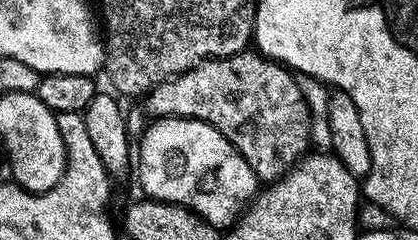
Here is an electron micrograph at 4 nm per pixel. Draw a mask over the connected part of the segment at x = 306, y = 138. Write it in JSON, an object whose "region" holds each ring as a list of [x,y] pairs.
{"region":[[[254,50],[239,51],[224,59],[206,59],[191,71],[155,87],[146,96],[145,103],[155,117],[196,119],[213,125],[245,157],[260,184],[270,185],[283,178],[287,172],[308,154],[311,143],[311,111],[307,99],[299,88],[300,80],[282,63],[276,63]]]}

